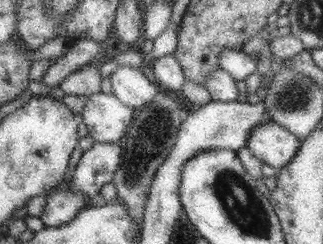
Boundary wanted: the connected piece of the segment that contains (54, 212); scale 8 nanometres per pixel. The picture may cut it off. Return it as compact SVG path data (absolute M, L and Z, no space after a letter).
M72 189L52 192L47 197L47 205L41 219L45 226L60 227L64 224L70 223L83 208L88 208L91 204L101 204L101 200L88 200L86 196L74 192Z

